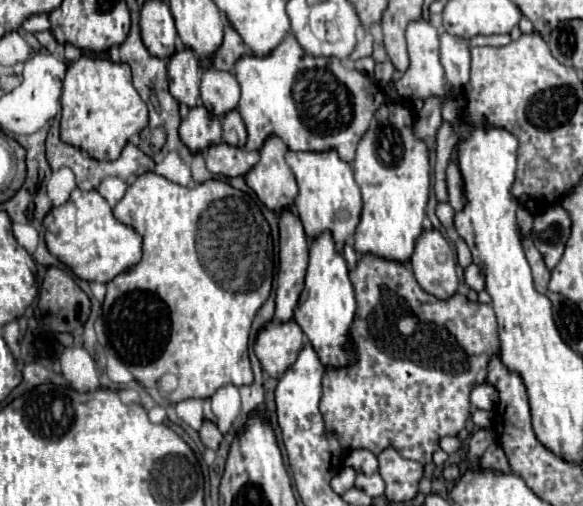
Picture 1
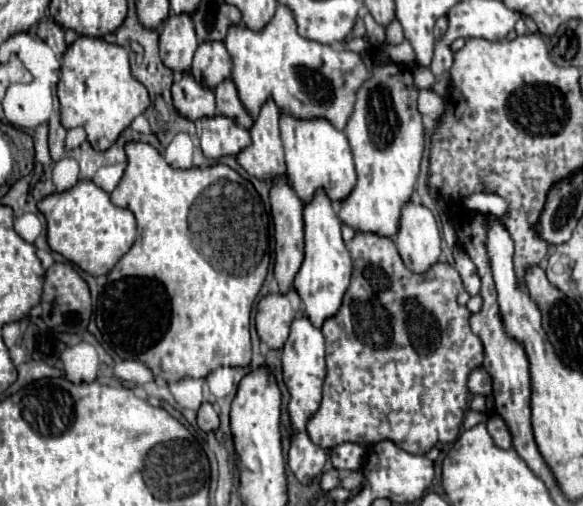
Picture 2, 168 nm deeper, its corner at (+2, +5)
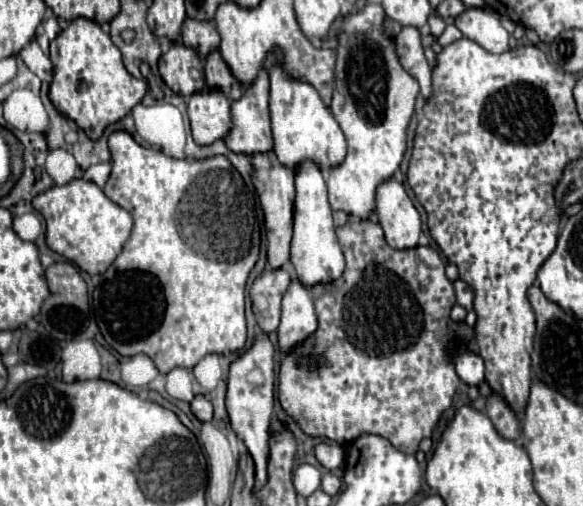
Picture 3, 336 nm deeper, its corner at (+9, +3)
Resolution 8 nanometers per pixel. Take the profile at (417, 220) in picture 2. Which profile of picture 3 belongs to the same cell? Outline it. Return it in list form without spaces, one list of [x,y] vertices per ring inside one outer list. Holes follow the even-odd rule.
[[[395,179],[385,181],[377,189],[377,215],[385,231],[385,239],[393,249],[419,247],[421,215],[405,193],[405,187]]]

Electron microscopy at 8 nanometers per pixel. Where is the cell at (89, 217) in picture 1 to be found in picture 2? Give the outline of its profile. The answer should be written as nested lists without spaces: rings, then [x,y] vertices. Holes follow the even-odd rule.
[[[82,179],[72,189],[52,193],[38,203],[48,223],[48,245],[90,275],[108,275],[136,239],[132,211],[112,205],[110,195],[92,181]]]

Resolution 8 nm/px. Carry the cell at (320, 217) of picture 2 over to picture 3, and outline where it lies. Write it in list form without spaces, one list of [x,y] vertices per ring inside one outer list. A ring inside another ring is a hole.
[[[311,161],[301,163],[295,171],[295,233],[291,241],[291,263],[295,267],[297,279],[305,283],[305,287],[315,287],[317,283],[331,283],[339,279],[345,269],[345,257],[337,243],[331,209],[327,203],[327,185],[319,167]]]

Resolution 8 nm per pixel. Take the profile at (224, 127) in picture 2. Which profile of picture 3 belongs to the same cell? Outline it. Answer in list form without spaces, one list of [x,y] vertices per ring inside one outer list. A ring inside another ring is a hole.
[[[197,93],[187,99],[187,113],[191,121],[193,141],[201,147],[211,145],[233,129],[233,117],[229,115],[231,103],[223,93]]]

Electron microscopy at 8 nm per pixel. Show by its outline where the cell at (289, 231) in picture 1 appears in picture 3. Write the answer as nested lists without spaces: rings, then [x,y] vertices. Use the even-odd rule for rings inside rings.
[[[273,151],[257,153],[251,157],[251,161],[253,161],[253,175],[251,175],[253,185],[265,213],[265,227],[267,227],[267,241],[269,241],[269,247],[267,247],[269,267],[277,271],[289,263],[289,243],[293,237],[293,201],[295,201],[293,173],[277,161]]]

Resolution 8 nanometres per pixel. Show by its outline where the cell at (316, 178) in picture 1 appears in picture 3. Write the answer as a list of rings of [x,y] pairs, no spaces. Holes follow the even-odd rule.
[[[281,65],[271,67],[269,77],[271,77],[269,109],[271,109],[271,125],[273,125],[273,141],[275,141],[273,151],[281,161],[281,165],[295,171],[305,159],[309,159],[317,163],[319,169],[337,167],[337,163],[345,159],[347,141],[337,121],[333,119],[329,107],[325,107],[325,103],[321,101],[319,93],[309,83],[301,83],[287,77]]]

